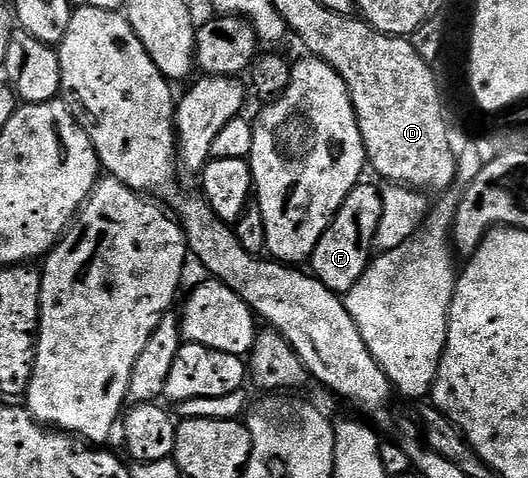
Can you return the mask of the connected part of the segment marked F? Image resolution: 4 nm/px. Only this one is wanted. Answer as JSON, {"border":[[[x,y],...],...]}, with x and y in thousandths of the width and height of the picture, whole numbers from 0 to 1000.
{"border":[[[682,381],[663,400],[659,414],[644,431],[644,439],[629,456],[621,481],[598,506],[598,523],[583,546],[593,575],[600,577],[621,607],[653,615],[682,590],[701,554],[705,529],[710,525],[706,500],[712,498],[714,475],[723,448],[723,404],[718,387]]]}

